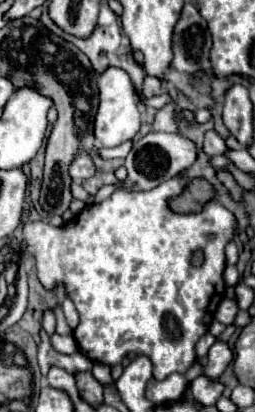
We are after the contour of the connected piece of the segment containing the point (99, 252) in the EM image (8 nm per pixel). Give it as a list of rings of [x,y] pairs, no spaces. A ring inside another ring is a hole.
[[[171,178],[169,182],[163,182],[161,186],[155,186],[153,190],[123,190],[123,188],[117,188],[113,194],[97,204],[97,206],[87,206],[79,216],[75,216],[69,224],[65,226],[51,226],[47,222],[31,222],[31,220],[25,220],[23,222],[23,240],[27,244],[27,252],[35,256],[37,260],[37,272],[39,272],[39,280],[43,282],[43,286],[57,286],[57,284],[63,284],[67,294],[73,298],[77,310],[79,310],[79,326],[73,330],[73,336],[75,336],[75,342],[79,346],[79,352],[83,356],[87,356],[91,362],[99,362],[99,364],[107,364],[107,366],[113,366],[113,364],[121,364],[123,358],[131,352],[135,354],[143,354],[147,356],[151,362],[153,362],[153,376],[157,380],[163,380],[167,378],[169,374],[173,372],[185,372],[193,362],[195,362],[195,344],[197,340],[209,330],[209,324],[213,320],[213,314],[219,306],[219,302],[225,298],[225,282],[223,282],[223,270],[225,270],[225,242],[229,242],[235,234],[235,226],[237,226],[237,220],[235,216],[223,208],[219,202],[215,200],[209,200],[205,204],[205,208],[199,212],[199,214],[175,214],[169,210],[167,206],[167,200],[173,198],[173,196],[179,196],[185,188],[185,182],[181,182],[179,178]],[[195,250],[203,250],[203,264],[199,268],[193,268],[191,264],[191,258],[195,254]]]

